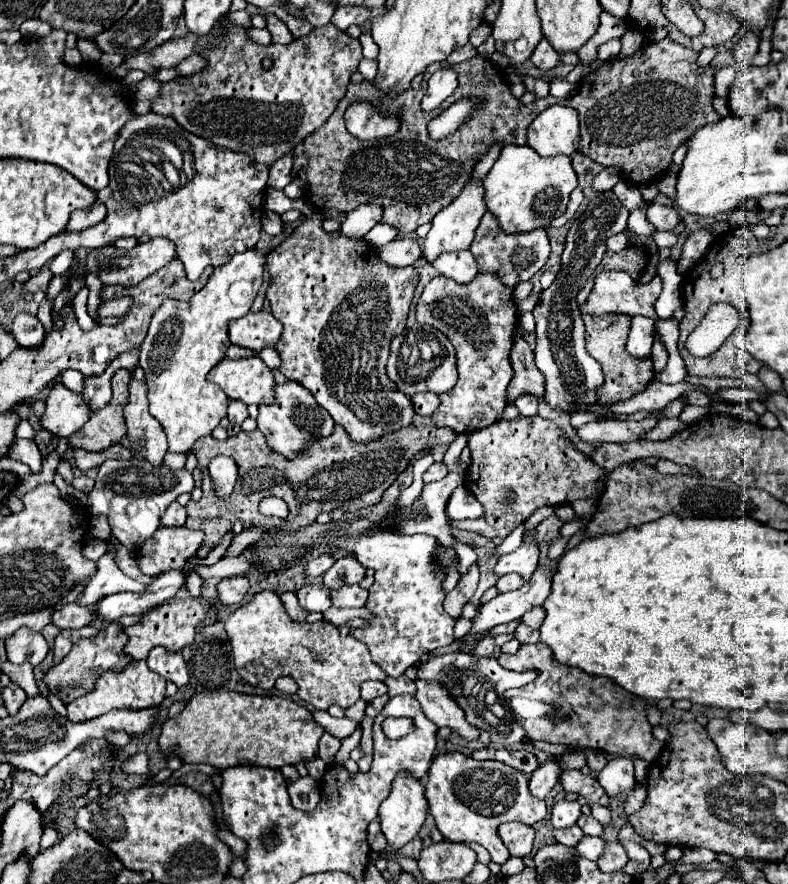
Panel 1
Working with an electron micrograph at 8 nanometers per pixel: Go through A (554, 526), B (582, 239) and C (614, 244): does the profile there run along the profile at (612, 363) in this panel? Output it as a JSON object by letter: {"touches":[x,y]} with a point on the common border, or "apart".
{"A":"apart","B":{"touches":[593,359]},"C":"apart"}

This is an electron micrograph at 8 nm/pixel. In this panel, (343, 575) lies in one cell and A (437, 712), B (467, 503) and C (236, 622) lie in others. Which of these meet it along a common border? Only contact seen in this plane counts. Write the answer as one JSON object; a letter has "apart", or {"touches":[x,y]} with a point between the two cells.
{"A":"apart","B":"apart","C":"apart"}

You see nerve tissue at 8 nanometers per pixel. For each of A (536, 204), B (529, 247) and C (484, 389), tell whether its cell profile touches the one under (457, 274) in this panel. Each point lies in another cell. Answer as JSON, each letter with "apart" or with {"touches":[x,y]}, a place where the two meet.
{"A":"apart","B":{"touches":[475,260]},"C":{"touches":[457,281]}}

